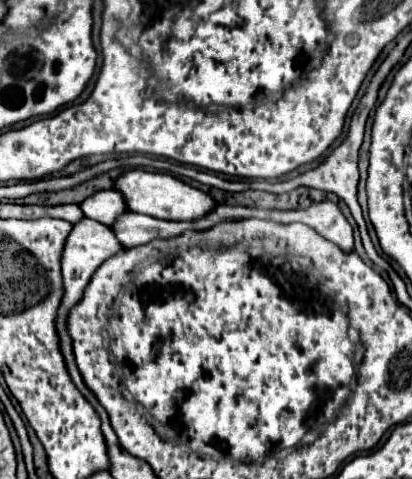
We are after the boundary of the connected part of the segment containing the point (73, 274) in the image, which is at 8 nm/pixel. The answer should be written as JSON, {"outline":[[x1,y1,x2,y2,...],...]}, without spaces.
{"outline":[[84,218,80,222,76,222,66,238,66,244,64,244,64,250,62,250,62,260,60,260,60,266,62,266,62,282,64,282,64,296,62,296,62,302,58,306,58,312,56,312,56,334,60,338,60,352,64,356,64,362,66,362,66,368,68,368,68,374,72,380,80,378,78,376,78,370,76,370,76,364,74,364,74,354,72,354,72,348,70,348,70,336,66,332,66,316,70,312,70,308,74,304,78,304,84,288,86,288,86,282,90,282,90,276,94,274,94,270,110,256,114,256,118,250,122,250,122,246,118,244,118,240,114,238,114,232,96,222,96,220,90,220,90,218]]}

